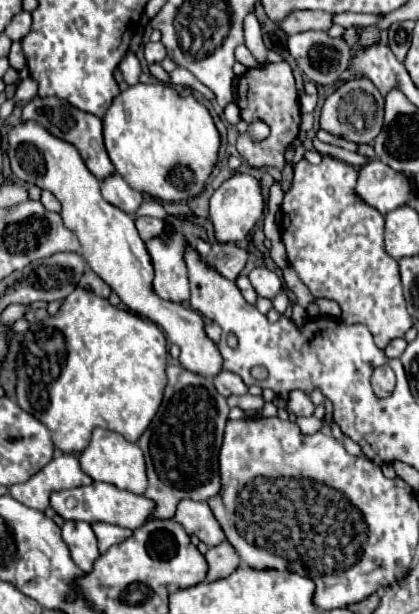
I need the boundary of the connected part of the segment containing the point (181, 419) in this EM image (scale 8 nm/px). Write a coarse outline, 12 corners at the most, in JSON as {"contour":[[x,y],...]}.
{"contour":[[168,366],[138,440],[156,518],[218,496],[230,410],[210,378]]}

